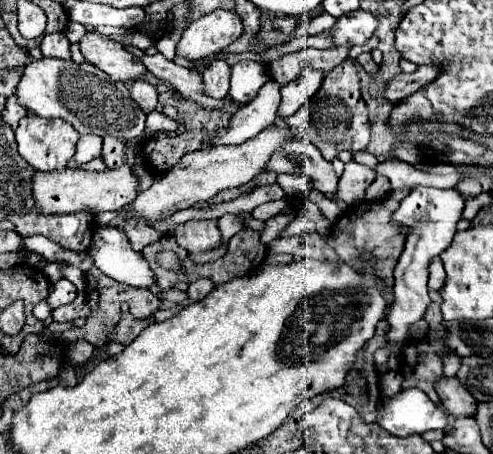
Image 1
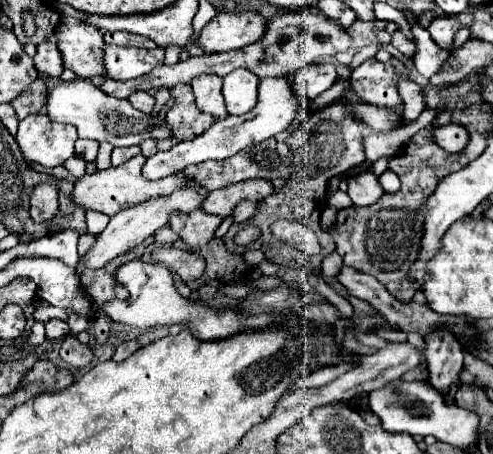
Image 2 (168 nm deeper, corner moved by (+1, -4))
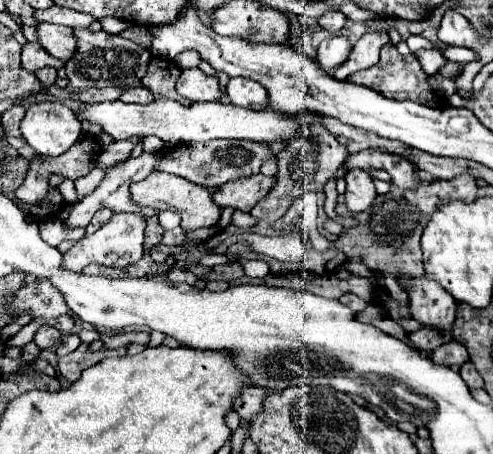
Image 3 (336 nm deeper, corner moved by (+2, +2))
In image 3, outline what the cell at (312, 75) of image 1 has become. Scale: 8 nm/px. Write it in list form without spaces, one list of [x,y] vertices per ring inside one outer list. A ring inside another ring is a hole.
[[[328,37],[318,47],[316,61],[322,69],[336,69],[338,65],[342,65],[348,59],[350,51],[352,51],[352,45],[348,43],[346,37]]]

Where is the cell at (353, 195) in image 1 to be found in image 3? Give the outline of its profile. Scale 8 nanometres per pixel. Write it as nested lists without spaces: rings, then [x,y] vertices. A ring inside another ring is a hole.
[[[350,169],[346,173],[346,207],[352,213],[360,213],[376,199],[374,183],[364,169]]]

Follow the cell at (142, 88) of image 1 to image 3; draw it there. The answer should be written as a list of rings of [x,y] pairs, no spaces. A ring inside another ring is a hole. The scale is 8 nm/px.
[[[138,85],[138,87],[126,89],[126,91],[120,95],[120,101],[124,101],[124,103],[150,103],[150,101],[154,101],[154,97],[152,97],[150,89]]]

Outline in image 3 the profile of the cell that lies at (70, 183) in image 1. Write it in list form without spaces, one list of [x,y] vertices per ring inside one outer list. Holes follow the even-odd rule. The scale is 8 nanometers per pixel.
[[[152,171],[144,181],[132,183],[130,193],[136,205],[152,207],[156,211],[176,211],[182,215],[182,229],[200,229],[200,227],[214,227],[220,219],[220,207],[212,201],[212,193],[206,187],[190,183],[178,175],[168,175],[162,171]]]

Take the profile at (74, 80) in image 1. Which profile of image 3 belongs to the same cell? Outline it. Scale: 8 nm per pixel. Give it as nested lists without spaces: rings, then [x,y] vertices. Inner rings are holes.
[[[156,99],[146,105],[138,103],[102,103],[102,105],[82,105],[78,115],[90,123],[102,127],[104,133],[114,137],[114,141],[130,139],[134,135],[146,137],[156,135],[164,143],[194,143],[194,141],[210,141],[210,139],[248,139],[256,143],[274,143],[274,141],[290,141],[292,137],[300,137],[304,141],[312,139],[312,129],[308,117],[284,117],[282,113],[264,109],[244,109],[230,103],[192,103],[188,107],[180,105],[172,99]]]

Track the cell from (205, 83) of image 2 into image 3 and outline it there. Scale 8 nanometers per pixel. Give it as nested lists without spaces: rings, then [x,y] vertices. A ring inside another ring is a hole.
[[[182,69],[176,91],[190,101],[216,101],[220,97],[218,77],[206,75],[200,69]]]

